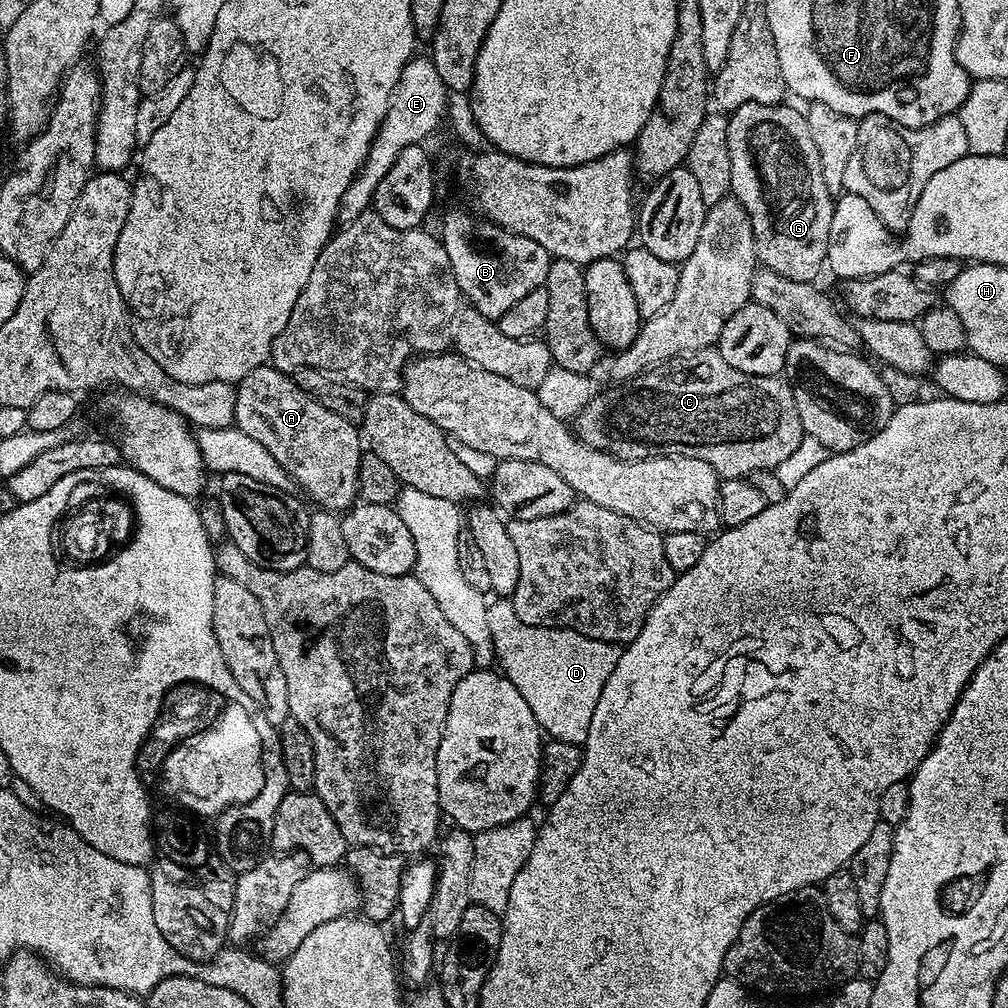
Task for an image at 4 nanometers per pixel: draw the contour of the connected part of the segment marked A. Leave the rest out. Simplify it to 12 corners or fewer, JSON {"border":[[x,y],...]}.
{"border":[[287,372],[236,388],[240,431],[321,509],[358,500],[362,436]]}

